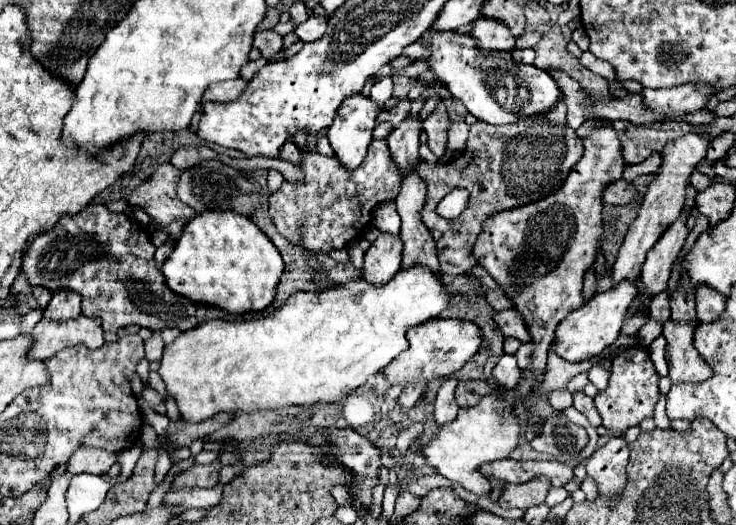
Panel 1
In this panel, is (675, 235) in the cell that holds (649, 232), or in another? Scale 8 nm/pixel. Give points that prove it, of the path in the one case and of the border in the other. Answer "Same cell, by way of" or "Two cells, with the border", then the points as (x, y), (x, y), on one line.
Two cells, with the border (639, 286), (642, 266), (647, 253), (664, 235), (667, 227), (670, 227), (671, 223), (674, 223), (683, 212)

